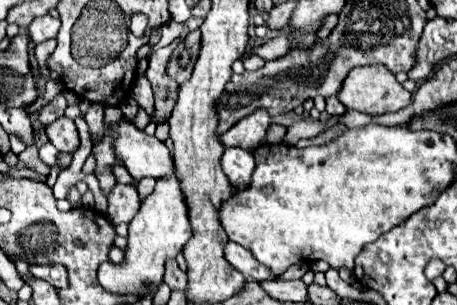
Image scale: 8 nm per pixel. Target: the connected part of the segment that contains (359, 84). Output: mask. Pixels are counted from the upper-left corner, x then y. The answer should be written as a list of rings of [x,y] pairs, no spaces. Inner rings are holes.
[[[381,64],[379,66],[357,66],[357,68],[353,68],[347,74],[347,78],[343,80],[337,96],[345,104],[345,108],[357,110],[363,114],[371,114],[371,116],[379,116],[385,112],[397,112],[399,108],[405,108],[411,102],[411,94]]]

